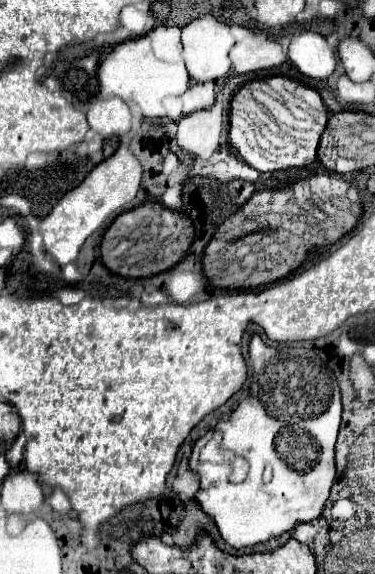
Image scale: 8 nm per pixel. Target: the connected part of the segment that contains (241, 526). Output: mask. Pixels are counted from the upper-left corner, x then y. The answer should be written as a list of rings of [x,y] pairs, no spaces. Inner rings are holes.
[[[252,334],[248,344],[248,358],[252,366],[252,386],[248,398],[244,398],[226,420],[220,420],[202,438],[194,442],[194,466],[200,468],[200,490],[196,500],[202,510],[212,516],[226,544],[234,548],[254,546],[266,542],[270,536],[282,536],[290,532],[298,522],[310,522],[320,516],[334,480],[334,442],[340,428],[340,388],[330,368],[318,358],[314,350],[306,348],[272,348],[262,342],[258,334]],[[220,436],[220,450],[228,450],[242,456],[248,464],[244,480],[232,480],[232,464],[198,462],[198,452],[212,438]]]

